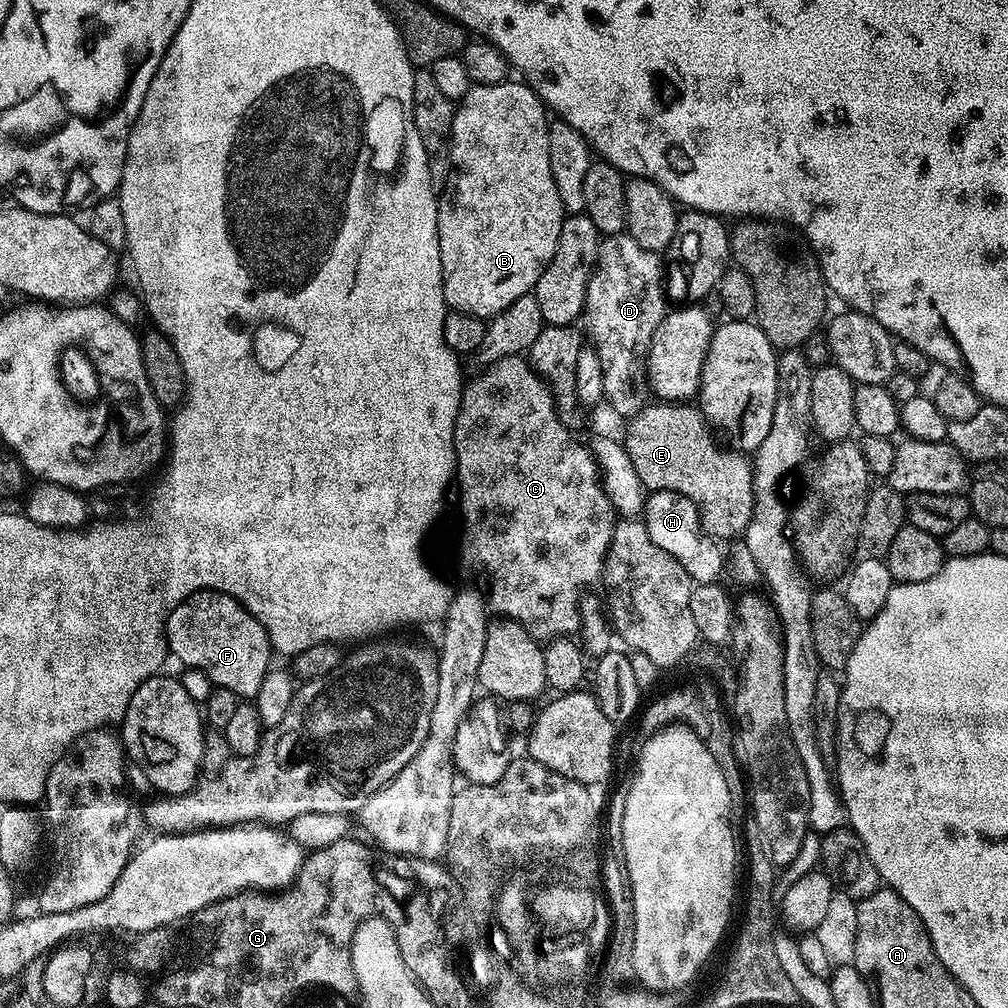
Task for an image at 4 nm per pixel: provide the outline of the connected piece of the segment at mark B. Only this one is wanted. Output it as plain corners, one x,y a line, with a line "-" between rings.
523,82
472,84
468,93
455,105
452,113
452,134
448,146
450,183
447,188
443,189
438,200
438,250
442,254
444,300
451,311
465,312
481,318
496,316
502,310
506,310
506,306
510,306
510,302
518,302
518,298
529,295
535,289
542,270
546,270
550,258
554,258
554,250
558,246
558,234
562,234
562,222
566,213
562,206
562,198
558,198
558,186
554,186
554,174
550,174
549,123
550,116
546,111
544,101
536,95
533,88

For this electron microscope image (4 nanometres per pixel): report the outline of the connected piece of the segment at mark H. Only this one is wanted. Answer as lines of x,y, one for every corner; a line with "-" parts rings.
652,492
644,501
642,519
650,539
662,546
666,554
678,558
696,584
710,584
721,579
726,568
726,556
715,539
702,534
700,511
696,505
677,492

